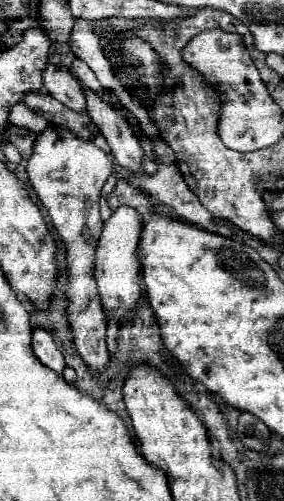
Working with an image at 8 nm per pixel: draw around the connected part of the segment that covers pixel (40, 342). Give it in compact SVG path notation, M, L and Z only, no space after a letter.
M45 328L33 330L33 352L47 368L51 368L57 374L63 372L63 368L65 368L63 354L59 352L55 340L51 338L51 334Z

